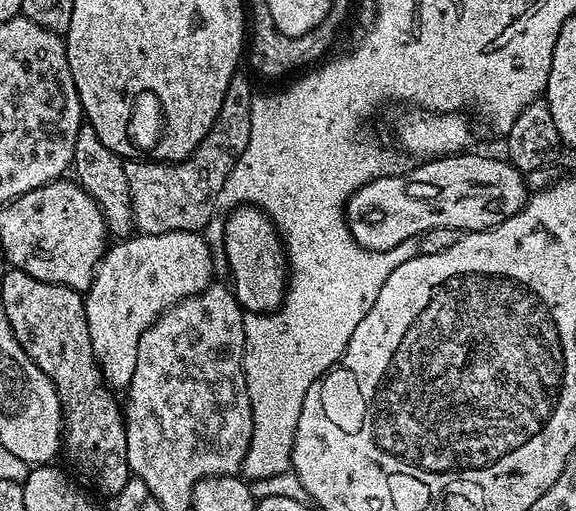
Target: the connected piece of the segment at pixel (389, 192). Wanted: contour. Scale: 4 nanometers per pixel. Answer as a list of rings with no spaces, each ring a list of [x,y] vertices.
[[[466,151],[447,157],[434,157],[420,162],[418,169],[410,173],[398,171],[391,177],[380,177],[355,193],[345,206],[345,219],[358,245],[371,251],[387,251],[404,241],[420,238],[429,229],[456,229],[465,233],[481,233],[493,229],[499,223],[514,217],[525,206],[527,188],[520,169],[510,165],[508,160],[484,157],[481,153]]]

